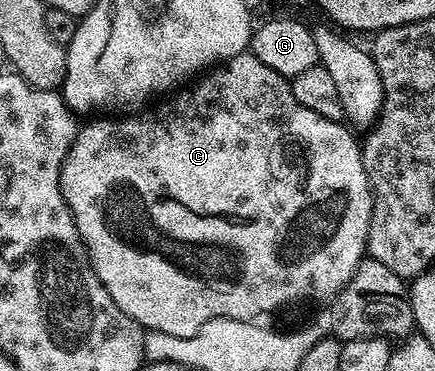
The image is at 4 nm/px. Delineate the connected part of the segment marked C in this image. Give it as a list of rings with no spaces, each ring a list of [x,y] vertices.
[[[252,52],[212,67],[192,84],[170,93],[161,101],[165,100],[154,110],[134,113],[137,114],[134,118],[97,116],[94,122],[86,126],[84,123],[61,165],[63,200],[75,220],[75,228],[83,240],[95,276],[99,276],[103,288],[107,288],[111,300],[146,331],[186,338],[195,336],[207,320],[230,318],[247,322],[260,319],[260,314],[269,314],[296,298],[332,299],[345,287],[347,280],[351,280],[355,268],[366,257],[365,245],[373,211],[373,189],[369,187],[369,177],[363,168],[362,143],[353,139],[354,131],[348,125],[319,116],[319,112],[311,112],[311,108],[303,108],[303,104],[295,100],[290,79],[267,68],[267,64]]]

